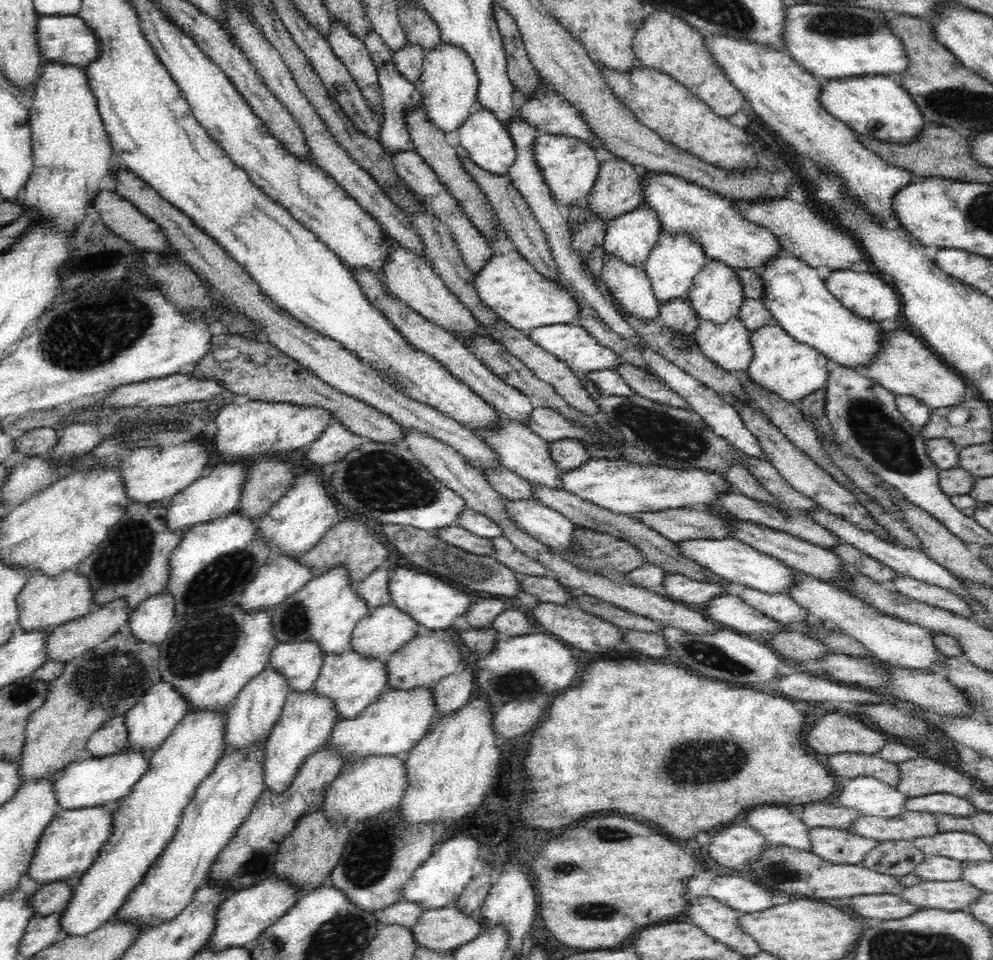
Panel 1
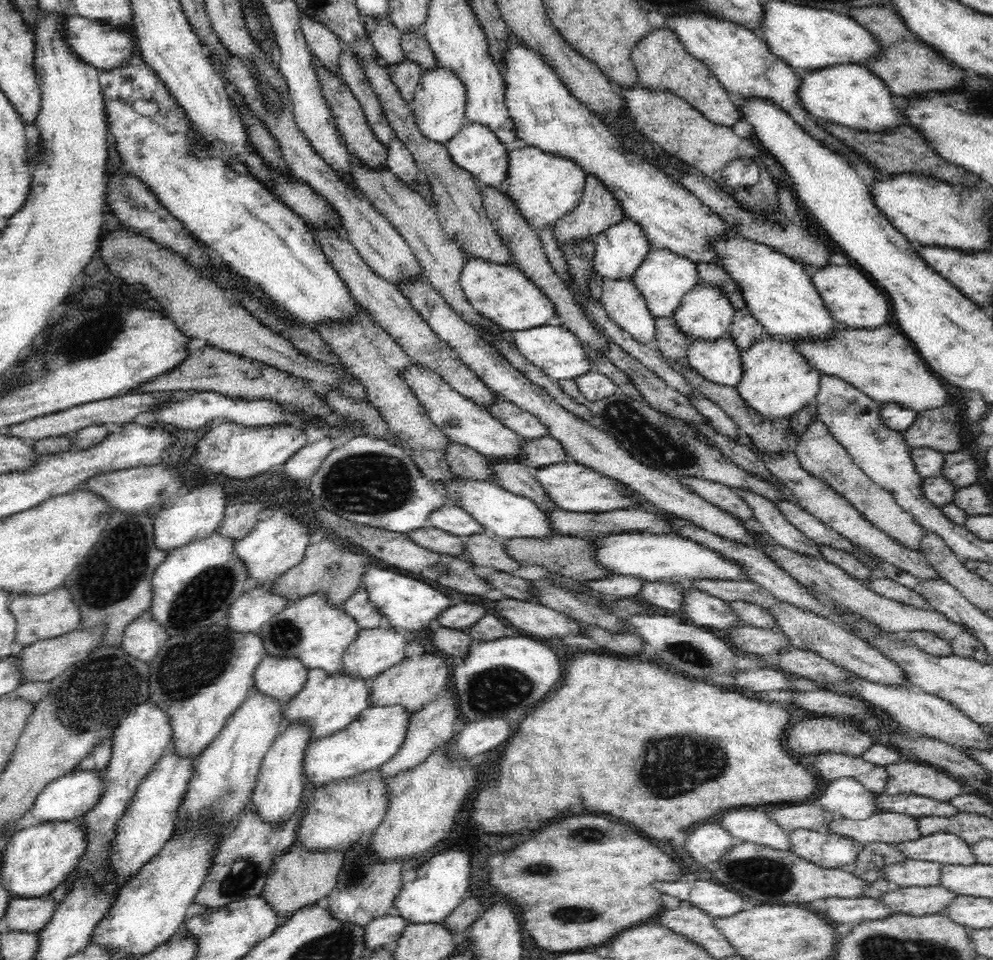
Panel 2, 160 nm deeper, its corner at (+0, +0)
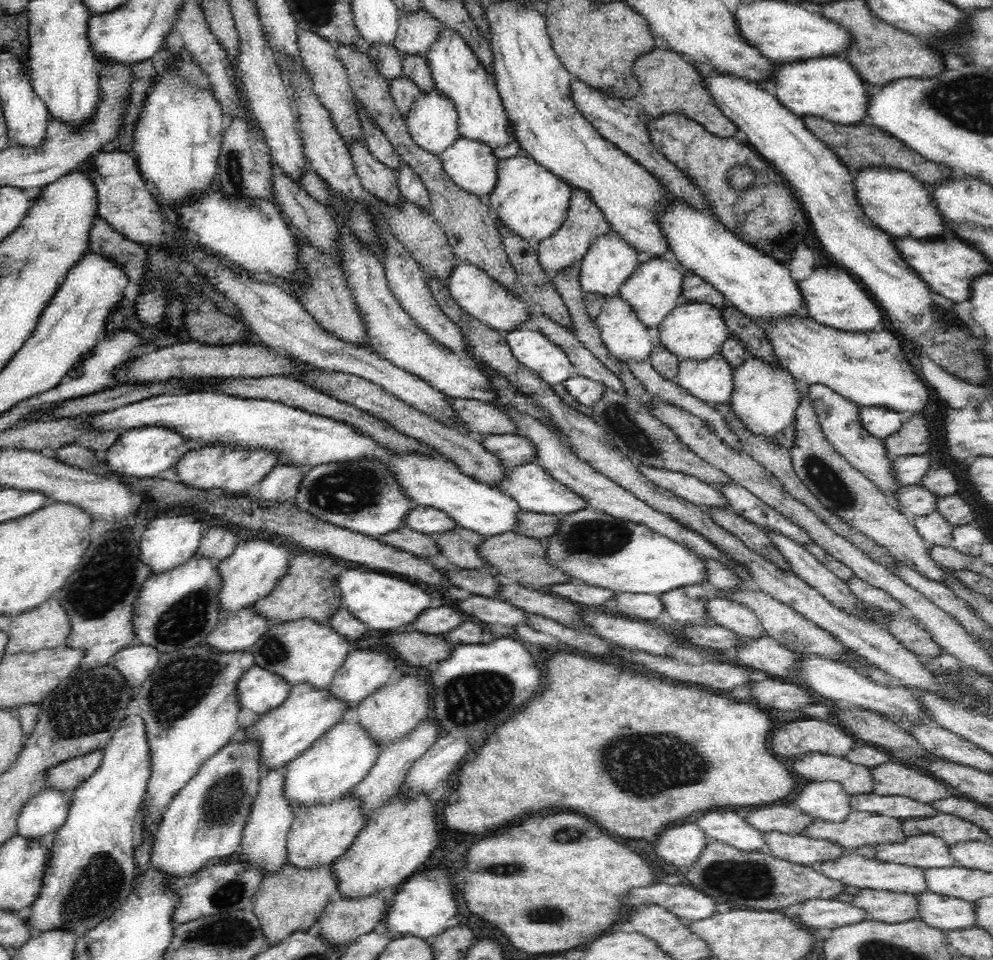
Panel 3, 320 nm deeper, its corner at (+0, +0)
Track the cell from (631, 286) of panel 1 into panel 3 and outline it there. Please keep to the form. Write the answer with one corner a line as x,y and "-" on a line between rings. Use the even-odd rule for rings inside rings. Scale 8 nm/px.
619,293
606,296
596,325
604,347
623,363
650,358
654,344
648,328

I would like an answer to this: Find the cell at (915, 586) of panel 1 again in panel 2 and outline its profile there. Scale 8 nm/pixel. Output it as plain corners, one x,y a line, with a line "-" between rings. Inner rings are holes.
875,575
874,578
868,579
864,583
866,588
874,590
876,594
881,594
884,598
902,604
909,604
918,608
926,608
928,604
928,600
921,593
914,592
913,589
884,576

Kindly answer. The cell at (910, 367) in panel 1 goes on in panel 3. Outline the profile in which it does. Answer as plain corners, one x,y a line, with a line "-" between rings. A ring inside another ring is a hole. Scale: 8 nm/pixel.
792,315
786,319
774,319
772,323
759,323
760,329
770,338
770,345
776,357
777,364
784,365
800,384
825,384
840,396
854,401
860,407
884,407
904,415
923,411
928,404
928,388
914,374
912,364
902,356
898,338
886,332
844,332
818,324
812,318

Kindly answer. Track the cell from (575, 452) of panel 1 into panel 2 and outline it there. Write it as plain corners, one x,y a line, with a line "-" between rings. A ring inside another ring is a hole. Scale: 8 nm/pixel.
549,434
537,439
525,439
524,459
521,460
526,466
546,468
551,464
569,462
563,444

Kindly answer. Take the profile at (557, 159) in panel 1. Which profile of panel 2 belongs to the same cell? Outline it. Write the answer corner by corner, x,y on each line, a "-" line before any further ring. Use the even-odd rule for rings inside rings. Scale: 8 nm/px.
527,145
509,152
507,179
502,190
510,201
516,203
528,225
540,230
543,226
556,226
560,218
580,204
587,176
585,169
569,157
552,156
537,146

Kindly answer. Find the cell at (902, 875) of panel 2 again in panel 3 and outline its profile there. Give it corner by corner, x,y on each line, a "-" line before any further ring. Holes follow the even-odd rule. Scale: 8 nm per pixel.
851,851
842,852
840,858
827,860
814,865
818,872
825,873
832,880
840,880
845,886
854,888
884,890
888,892
910,892
913,894
924,892
927,889
924,868
914,868
913,865
890,864
869,859
858,854
852,855

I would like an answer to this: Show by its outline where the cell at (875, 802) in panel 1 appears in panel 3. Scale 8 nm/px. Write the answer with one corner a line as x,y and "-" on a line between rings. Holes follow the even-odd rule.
814,781
808,782
794,798
794,802
790,806
797,807
808,816
812,816
817,821
825,820
826,822
842,822
846,816
853,811
849,798
851,795
842,788
838,781

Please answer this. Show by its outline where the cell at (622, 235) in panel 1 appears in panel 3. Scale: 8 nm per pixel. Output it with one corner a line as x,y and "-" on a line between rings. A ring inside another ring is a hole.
608,232
590,244
588,251
580,261
580,286
585,294
593,292
602,296
612,296
618,293
625,280
636,271
640,264
639,252
629,242
624,241
618,233

